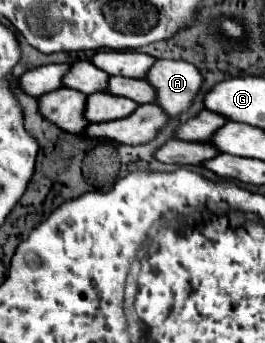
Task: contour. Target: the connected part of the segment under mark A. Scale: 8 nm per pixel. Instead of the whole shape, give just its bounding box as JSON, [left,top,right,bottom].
[147,60,205,116]

